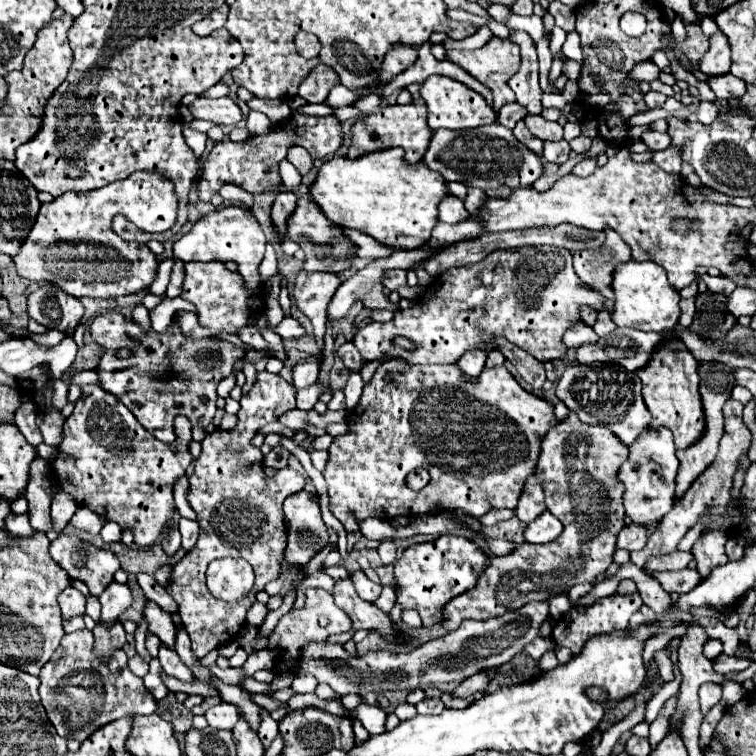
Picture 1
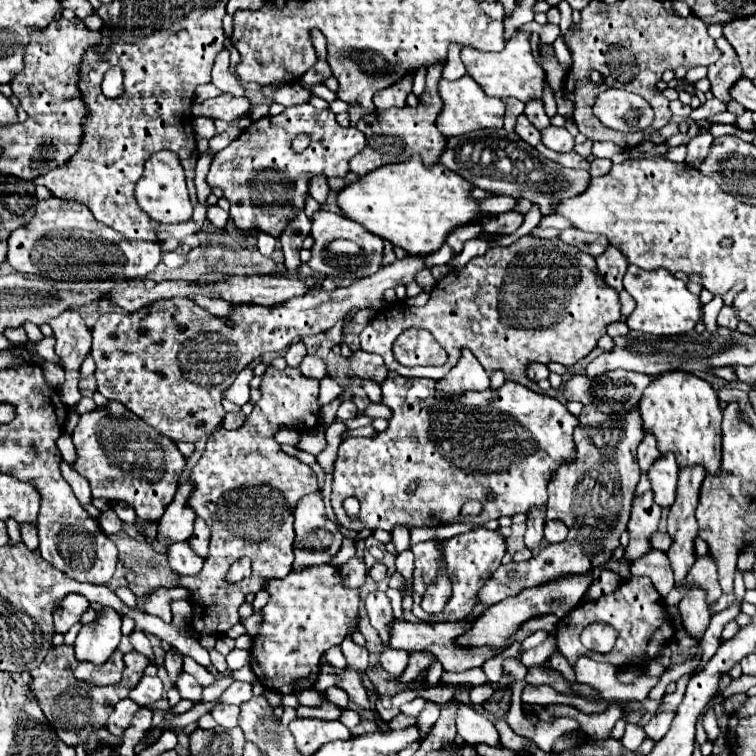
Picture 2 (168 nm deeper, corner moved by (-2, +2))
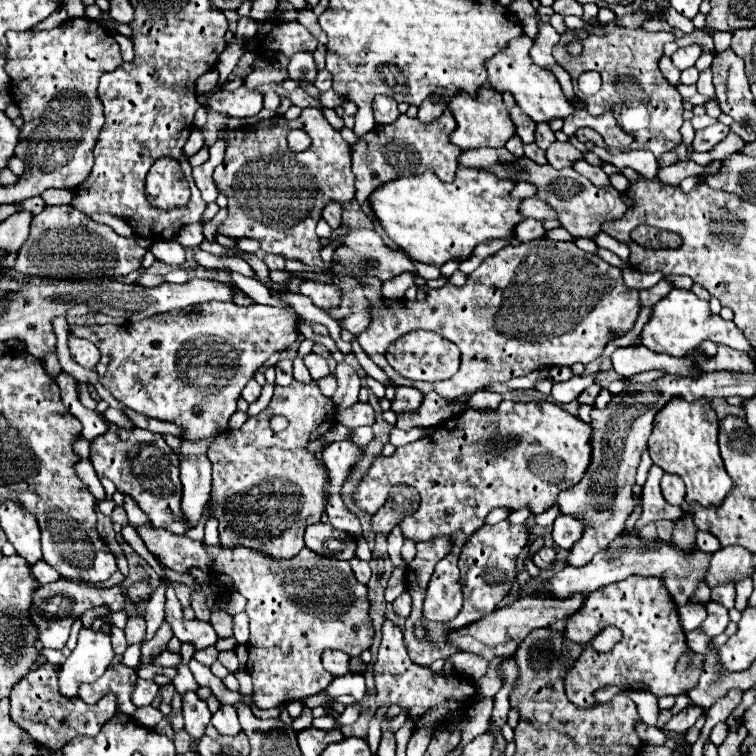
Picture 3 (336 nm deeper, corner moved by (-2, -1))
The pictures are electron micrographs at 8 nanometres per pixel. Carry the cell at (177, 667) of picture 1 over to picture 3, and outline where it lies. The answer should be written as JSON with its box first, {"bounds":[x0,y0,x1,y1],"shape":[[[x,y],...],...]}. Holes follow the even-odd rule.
{"bounds":[183,692,211,740],"shape":[[[197,692],[183,694],[183,718],[185,718],[185,730],[189,732],[189,736],[193,740],[199,740],[211,720],[211,712],[205,700],[197,696]]]}

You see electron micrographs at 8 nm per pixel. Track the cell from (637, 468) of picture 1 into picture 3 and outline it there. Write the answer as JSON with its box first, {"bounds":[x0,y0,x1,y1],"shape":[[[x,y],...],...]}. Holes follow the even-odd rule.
{"bounds":[661,474,685,506],"shape":[[[663,474],[663,480],[661,480],[661,492],[665,496],[665,500],[669,504],[675,504],[675,506],[681,506],[683,500],[685,500],[685,484],[683,480],[679,480],[677,476],[671,476],[671,474]]]}

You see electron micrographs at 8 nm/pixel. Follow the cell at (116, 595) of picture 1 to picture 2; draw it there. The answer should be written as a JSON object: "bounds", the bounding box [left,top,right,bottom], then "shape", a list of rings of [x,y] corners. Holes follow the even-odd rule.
{"bounds":[73,607,121,665],"shape":[[[105,607],[93,623],[81,627],[73,643],[75,657],[77,661],[103,665],[117,649],[119,639],[121,639],[121,615],[115,609]]]}

